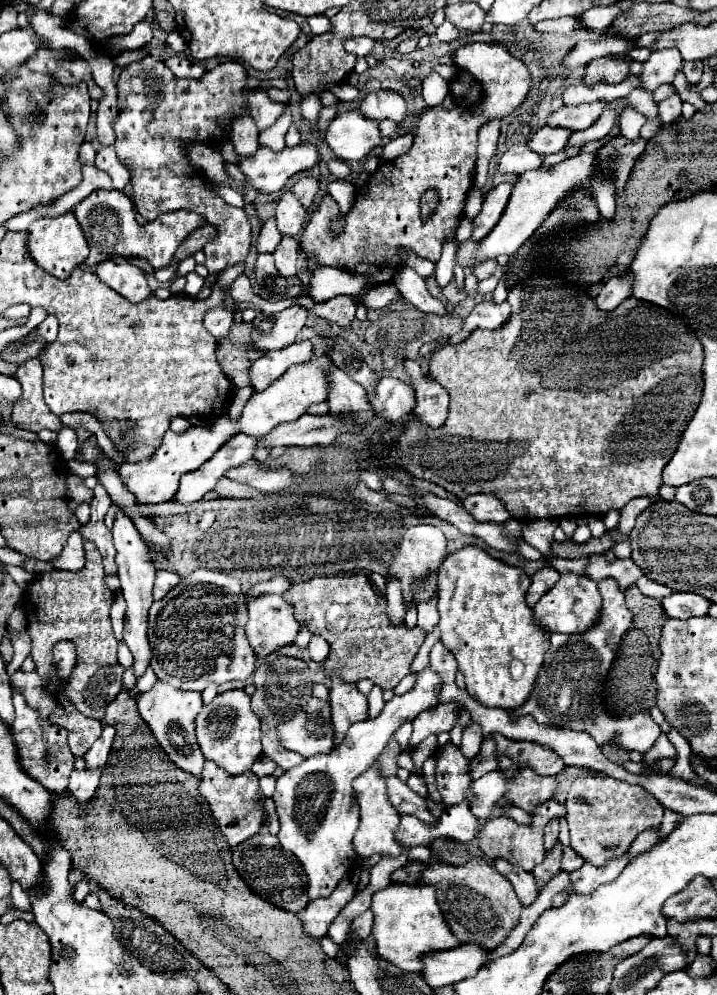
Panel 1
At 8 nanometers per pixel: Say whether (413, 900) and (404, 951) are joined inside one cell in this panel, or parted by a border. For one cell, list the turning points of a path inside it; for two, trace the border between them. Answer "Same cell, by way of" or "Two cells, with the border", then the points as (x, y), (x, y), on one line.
Same cell, by way of (401, 948)

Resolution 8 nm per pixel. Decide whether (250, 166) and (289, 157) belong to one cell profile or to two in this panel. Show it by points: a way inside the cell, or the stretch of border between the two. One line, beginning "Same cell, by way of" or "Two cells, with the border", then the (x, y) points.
Same cell, by way of (262, 166)

